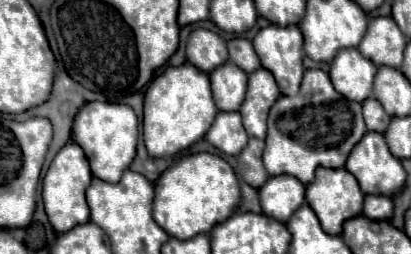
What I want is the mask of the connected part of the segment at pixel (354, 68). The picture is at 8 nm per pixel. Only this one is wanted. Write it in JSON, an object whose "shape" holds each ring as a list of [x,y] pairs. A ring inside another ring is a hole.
{"shape":[[[343,48],[343,52],[339,52],[339,56],[335,56],[331,62],[329,76],[341,96],[347,100],[363,102],[367,96],[371,96],[375,72],[375,64],[359,56],[357,48]]]}

